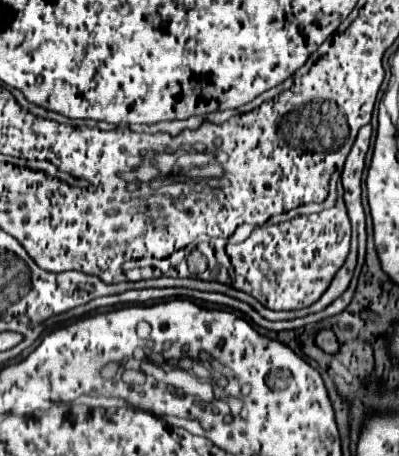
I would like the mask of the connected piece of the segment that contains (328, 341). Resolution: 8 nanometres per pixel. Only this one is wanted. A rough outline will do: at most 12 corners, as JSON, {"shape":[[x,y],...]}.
{"shape":[[331,330],[319,332],[315,342],[323,352],[339,350],[337,336]]}

